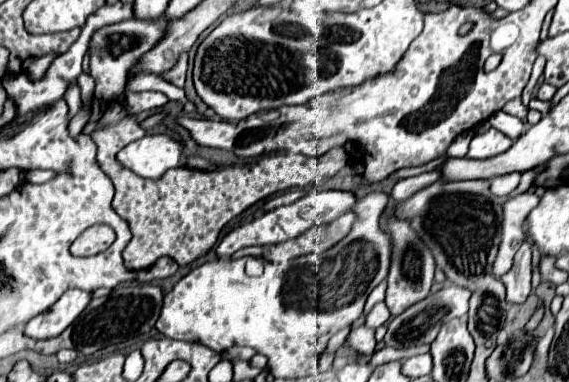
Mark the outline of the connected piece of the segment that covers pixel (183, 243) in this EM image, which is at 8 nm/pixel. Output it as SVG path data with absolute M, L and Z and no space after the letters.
M114 100L114 102L110 102L110 106L108 106L108 110L104 112L104 116L102 116L102 118L100 118L98 122L96 122L96 130L94 130L92 134L90 134L90 136L92 136L92 140L94 140L94 142L96 142L96 146L98 146L98 164L100 164L100 168L102 168L102 170L104 170L104 172L106 172L106 174L110 176L110 180L114 182L114 188L116 188L116 196L114 196L114 200L112 200L112 208L114 208L114 212L116 212L116 214L118 214L118 216L120 216L122 220L126 220L126 222L128 222L128 226L130 226L130 232L132 232L132 240L128 242L128 246L126 246L126 250L124 250L124 264L126 264L126 268L130 268L130 270L146 270L146 268L150 268L150 266L152 266L152 264L154 264L154 262L156 262L156 260L158 260L160 256L170 256L170 258L174 258L174 260L176 260L176 262L178 262L180 266L184 266L184 264L190 264L192 260L196 260L198 256L202 256L202 254L206 254L206 252L208 252L208 250L210 250L210 248L214 246L214 242L218 240L218 234L220 234L220 230L222 230L222 226L224 226L224 224L228 224L228 222L230 222L230 220L232 220L234 216L238 216L238 214L242 214L242 212L244 212L244 210L246 210L248 206L252 206L252 204L256 204L258 200L264 200L264 198L266 198L266 196L270 196L270 194L276 194L276 192L280 192L280 190L288 190L288 188L297 187L298 182L292 182L292 178L296 178L296 174L298 174L298 168L300 168L300 178L302 178L302 160L300 160L300 162L296 160L296 162L292 164L292 156L298 156L298 154L297 155L270 154L270 156L264 156L264 158L260 158L260 160L258 160L256 164L246 164L246 166L224 166L224 168L216 168L216 170L210 170L210 172L202 172L202 170L190 170L190 168L184 168L184 166L178 166L178 168L172 168L170 172L166 172L166 174L164 174L162 178L158 178L158 180L146 180L146 178L142 178L142 176L138 176L138 174L134 174L132 170L128 170L128 168L124 168L124 166L120 166L120 164L118 164L118 160L116 160L116 152L118 152L120 148L124 148L124 146L126 146L128 142L136 141L136 138L140 138L140 136L144 136L144 134L146 134L146 132L144 132L144 130L142 130L140 126L138 126L138 122L136 122L136 116L134 116L134 114L130 114L130 112L128 112L128 110L126 110L126 108L124 108L124 106L120 104L120 102L116 102L116 100Z

